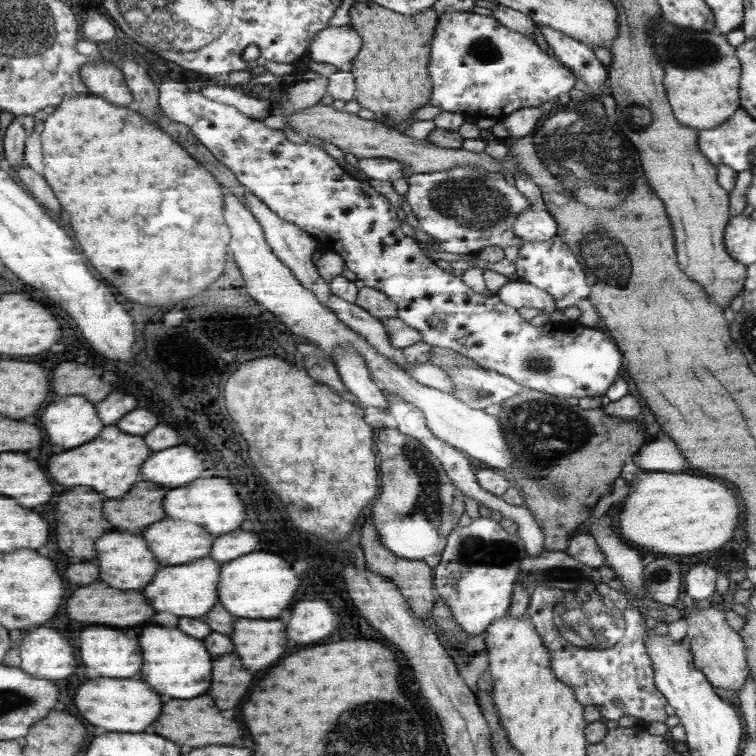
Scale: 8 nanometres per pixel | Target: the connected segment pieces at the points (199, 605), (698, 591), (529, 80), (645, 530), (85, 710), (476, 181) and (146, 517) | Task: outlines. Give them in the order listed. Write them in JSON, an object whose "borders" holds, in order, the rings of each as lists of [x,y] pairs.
{"borders":[[[[211,556],[201,558],[186,566],[160,566],[160,574],[156,574],[156,582],[144,590],[148,594],[148,602],[152,602],[158,612],[172,612],[178,617],[204,618],[210,608],[218,602],[218,576],[221,562]]],[[[694,566],[690,570],[684,570],[683,575],[684,590],[687,598],[693,603],[699,600],[712,599],[716,591],[716,578],[718,572],[710,566]]],[[[471,12],[441,13],[438,28],[431,42],[430,75],[434,83],[430,105],[458,112],[468,117],[502,120],[519,108],[540,107],[543,102],[556,102],[562,92],[574,88],[572,71],[556,56],[542,51],[536,41],[525,34],[510,30],[492,16]]],[[[642,470],[634,480],[628,480],[632,491],[618,511],[620,534],[628,546],[648,553],[670,556],[670,554],[700,554],[718,550],[734,538],[740,526],[738,498],[732,488],[724,482],[672,472]]],[[[98,678],[78,686],[74,704],[84,720],[110,732],[146,732],[162,710],[160,696],[144,680],[122,680],[122,678]]],[[[456,167],[447,171],[411,174],[405,180],[408,183],[405,199],[419,222],[419,228],[436,239],[432,246],[426,243],[427,250],[465,255],[477,254],[481,248],[487,246],[505,249],[508,246],[520,248],[523,245],[523,240],[514,232],[515,220],[523,210],[534,206],[516,185],[506,181],[502,173],[486,171],[482,167]]],[[[138,482],[136,490],[128,494],[126,502],[124,498],[106,500],[104,514],[108,514],[108,522],[112,522],[112,526],[116,526],[118,531],[142,534],[146,526],[166,516],[162,508],[164,494],[166,488],[160,488],[152,482]]]]}

